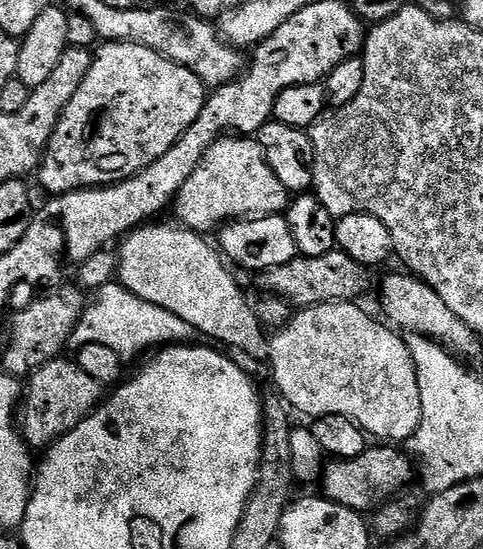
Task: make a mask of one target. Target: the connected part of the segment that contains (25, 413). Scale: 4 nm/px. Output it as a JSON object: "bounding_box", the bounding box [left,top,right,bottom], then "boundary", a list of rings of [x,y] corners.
{"bounding_box":[20,359,104,449],"boundary":[[[66,359],[50,360],[28,377],[20,404],[20,431],[31,449],[49,449],[61,436],[67,436],[72,429],[80,426],[83,418],[89,416],[104,399],[104,385],[84,374],[73,359]]]}

